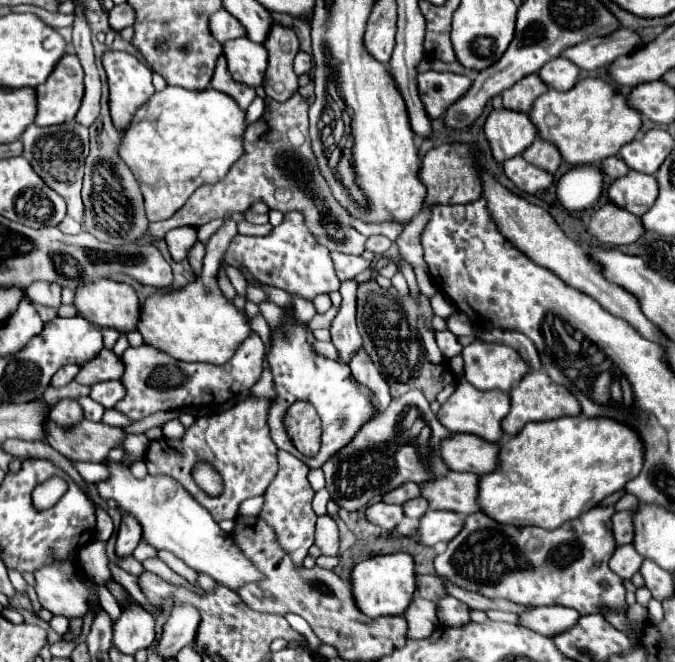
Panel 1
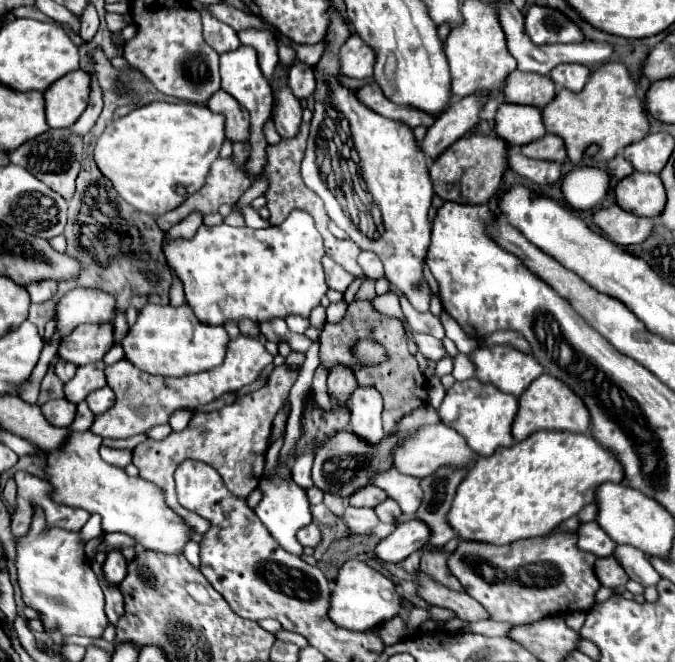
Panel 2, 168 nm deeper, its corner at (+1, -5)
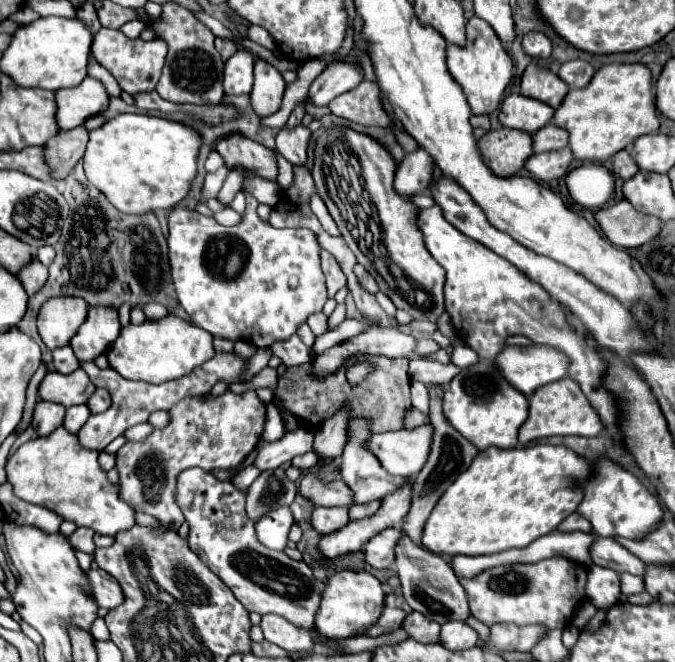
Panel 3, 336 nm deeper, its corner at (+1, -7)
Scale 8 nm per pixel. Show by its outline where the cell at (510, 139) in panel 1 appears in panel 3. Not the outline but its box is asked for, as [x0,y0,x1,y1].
[500,94,554,134]

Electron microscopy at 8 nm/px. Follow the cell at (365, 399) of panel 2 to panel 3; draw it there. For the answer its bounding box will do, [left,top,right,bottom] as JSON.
[340,420,406,504]

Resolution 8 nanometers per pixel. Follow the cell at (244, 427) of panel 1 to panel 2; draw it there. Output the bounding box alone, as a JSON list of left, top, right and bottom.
[132,364,302,534]

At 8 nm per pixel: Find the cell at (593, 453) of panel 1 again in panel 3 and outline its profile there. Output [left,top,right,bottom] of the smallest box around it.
[422,444,592,556]

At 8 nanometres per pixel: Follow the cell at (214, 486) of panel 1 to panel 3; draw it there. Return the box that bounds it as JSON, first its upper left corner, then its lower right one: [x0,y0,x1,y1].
[176,468,322,630]

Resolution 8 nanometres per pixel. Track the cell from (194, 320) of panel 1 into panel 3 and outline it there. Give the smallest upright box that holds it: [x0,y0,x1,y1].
[106,316,214,384]

